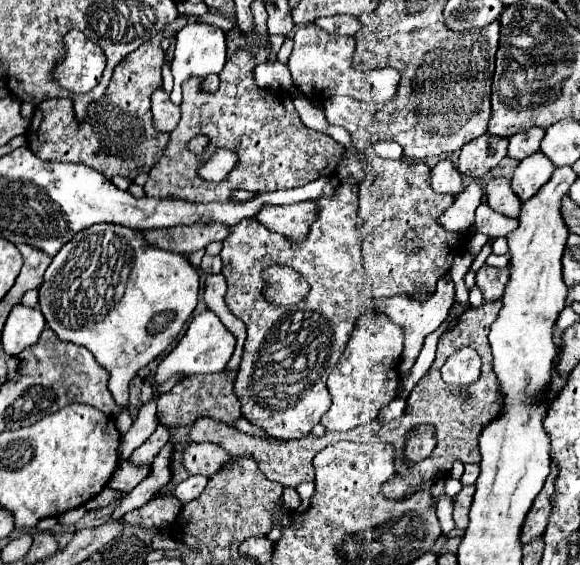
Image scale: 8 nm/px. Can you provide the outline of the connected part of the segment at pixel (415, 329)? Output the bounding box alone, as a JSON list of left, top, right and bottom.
[373,274,455,374]

